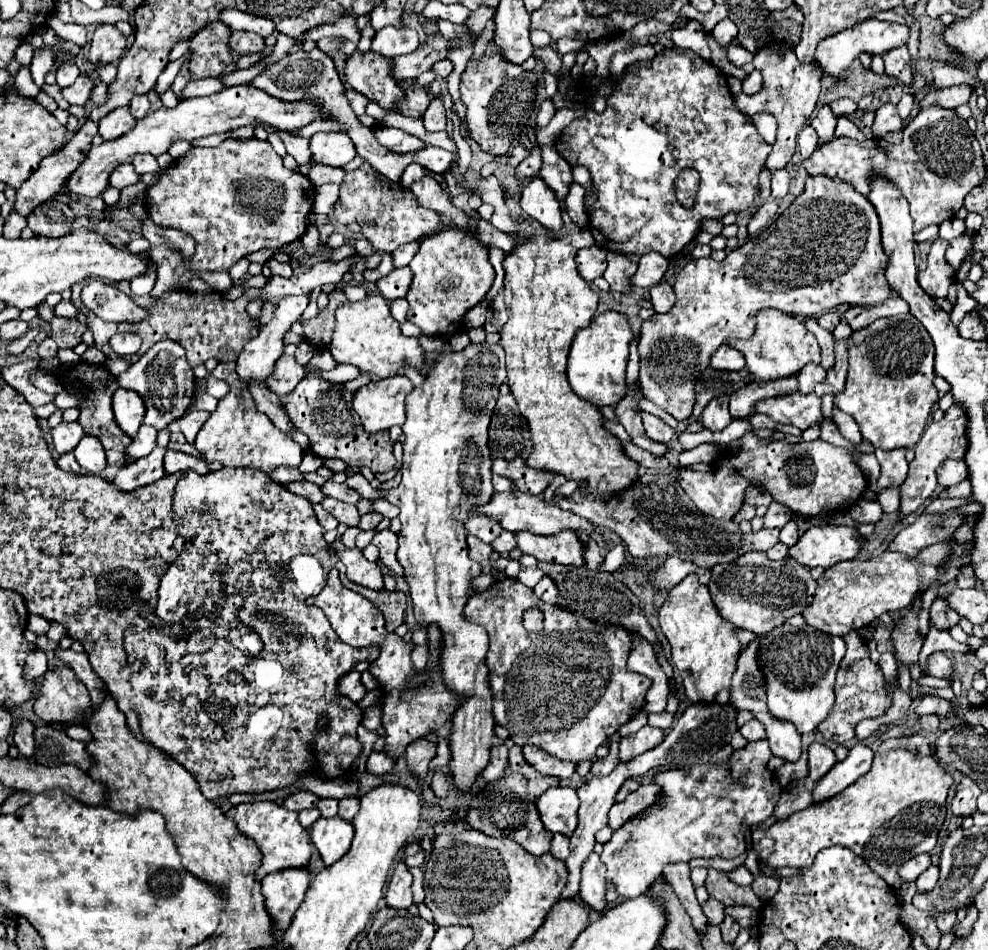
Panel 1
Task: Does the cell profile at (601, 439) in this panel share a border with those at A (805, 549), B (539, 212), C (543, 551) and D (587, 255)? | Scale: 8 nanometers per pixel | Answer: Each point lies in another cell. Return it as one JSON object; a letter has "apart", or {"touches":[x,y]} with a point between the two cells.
{"A":"apart","B":{"touches":[550,228]},"C":"apart","D":{"touches":[576,263]}}

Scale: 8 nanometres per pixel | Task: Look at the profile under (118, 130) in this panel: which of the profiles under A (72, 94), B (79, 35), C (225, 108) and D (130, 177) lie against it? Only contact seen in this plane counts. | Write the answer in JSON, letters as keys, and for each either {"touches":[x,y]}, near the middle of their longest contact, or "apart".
{"A":"apart","B":"apart","C":{"touches":[123,133]},"D":"apart"}

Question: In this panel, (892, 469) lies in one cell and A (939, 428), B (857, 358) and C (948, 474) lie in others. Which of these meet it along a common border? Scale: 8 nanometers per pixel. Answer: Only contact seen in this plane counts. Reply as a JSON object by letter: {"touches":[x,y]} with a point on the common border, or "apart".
{"A":{"touches":[907,473]},"B":{"touches":[891,449]},"C":"apart"}

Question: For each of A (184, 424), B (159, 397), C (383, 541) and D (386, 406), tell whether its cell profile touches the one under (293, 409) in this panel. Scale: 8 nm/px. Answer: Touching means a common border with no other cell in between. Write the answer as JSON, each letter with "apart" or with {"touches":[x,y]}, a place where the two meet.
{"A":"apart","B":"apart","C":"apart","D":{"touches":[361,419]}}

